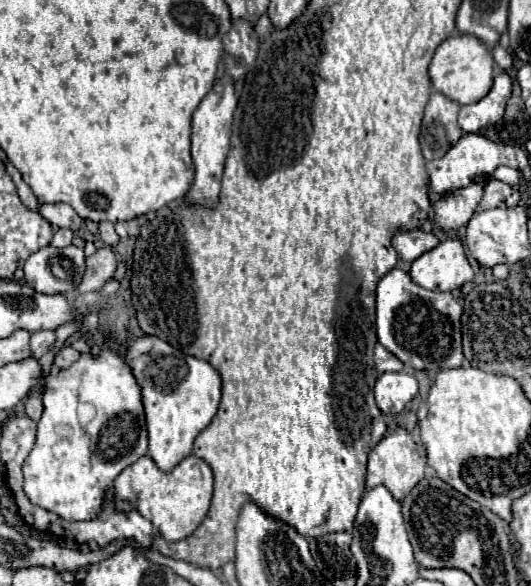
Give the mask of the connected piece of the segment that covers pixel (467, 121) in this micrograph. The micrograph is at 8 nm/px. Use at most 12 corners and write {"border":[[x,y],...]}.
{"border":[[498,73],[484,99],[460,107],[460,129],[476,133],[500,121],[512,75]]}

